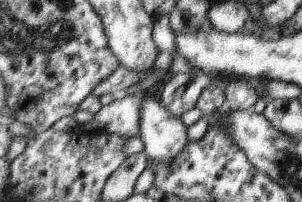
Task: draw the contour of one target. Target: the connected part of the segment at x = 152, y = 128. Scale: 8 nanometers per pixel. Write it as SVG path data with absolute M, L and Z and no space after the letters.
M146 90L139 108L138 136L146 158L155 162L171 162L188 142L186 127L161 102Z

